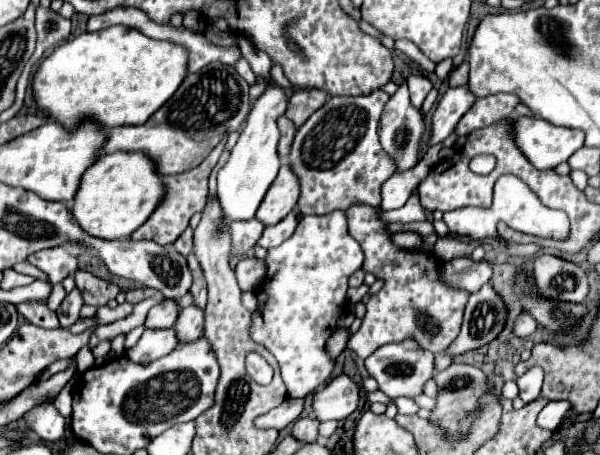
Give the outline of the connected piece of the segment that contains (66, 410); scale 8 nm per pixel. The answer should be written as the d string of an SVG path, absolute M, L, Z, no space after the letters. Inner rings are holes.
M64 387L60 391L60 395L54 401L54 407L68 419L72 415L72 395L70 395L70 387Z

